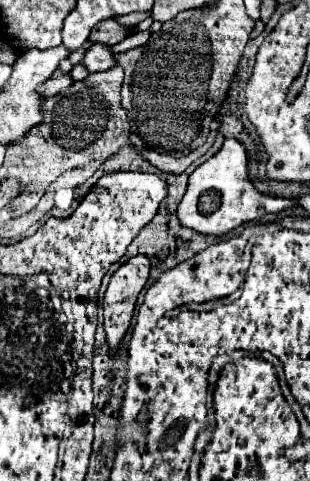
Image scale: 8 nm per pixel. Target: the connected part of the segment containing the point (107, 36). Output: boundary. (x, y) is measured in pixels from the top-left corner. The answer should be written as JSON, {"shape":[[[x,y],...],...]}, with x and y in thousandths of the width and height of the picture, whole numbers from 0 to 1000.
{"shape":[[[348,40],[348,44],[323,44],[323,52],[303,56],[303,64],[290,69],[290,89],[297,94],[374,94],[387,89],[406,73],[413,73],[419,56],[400,56],[400,52],[381,52],[368,40]]]}

